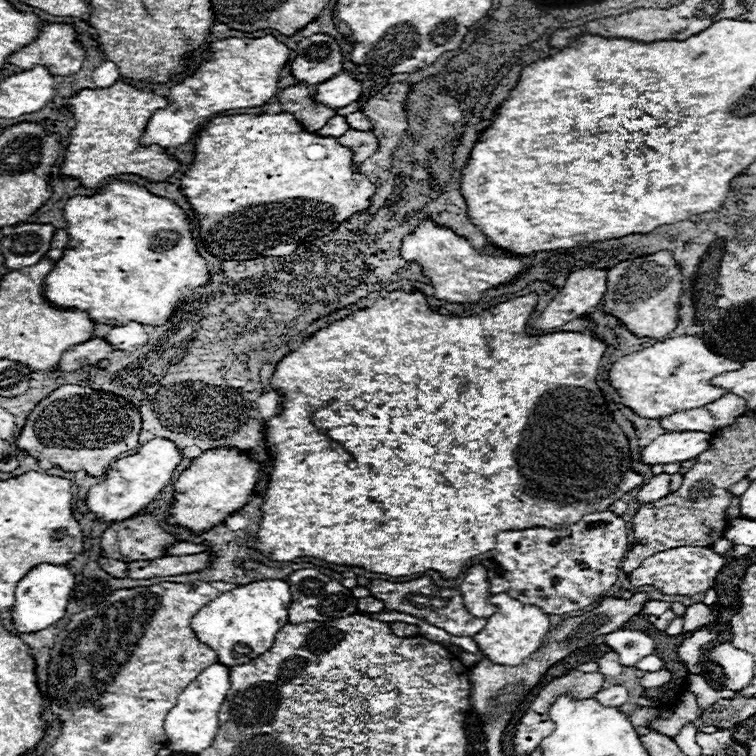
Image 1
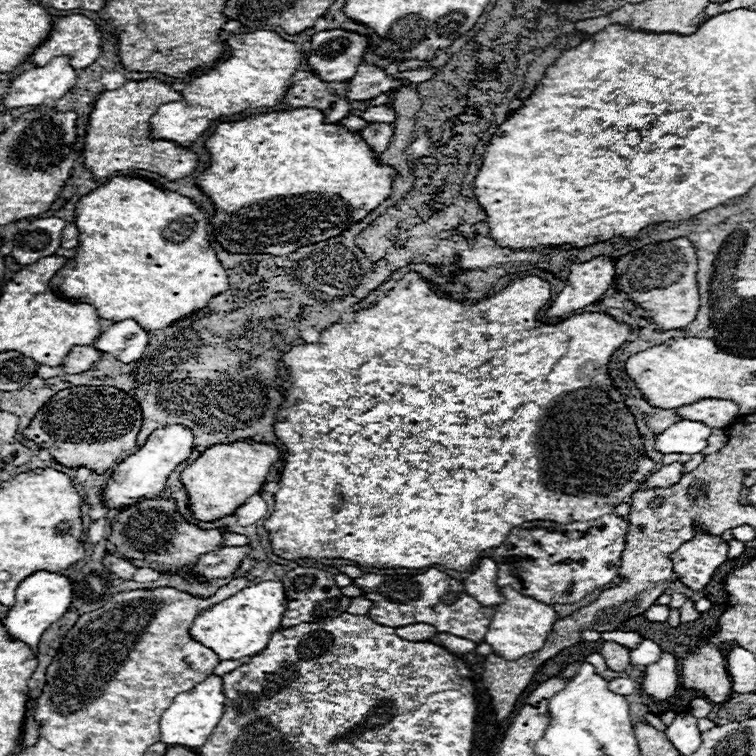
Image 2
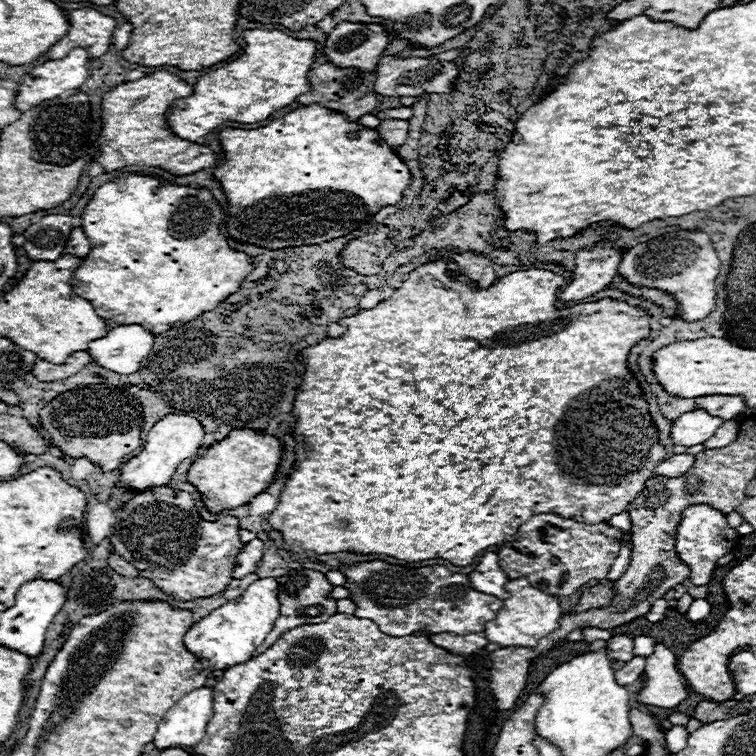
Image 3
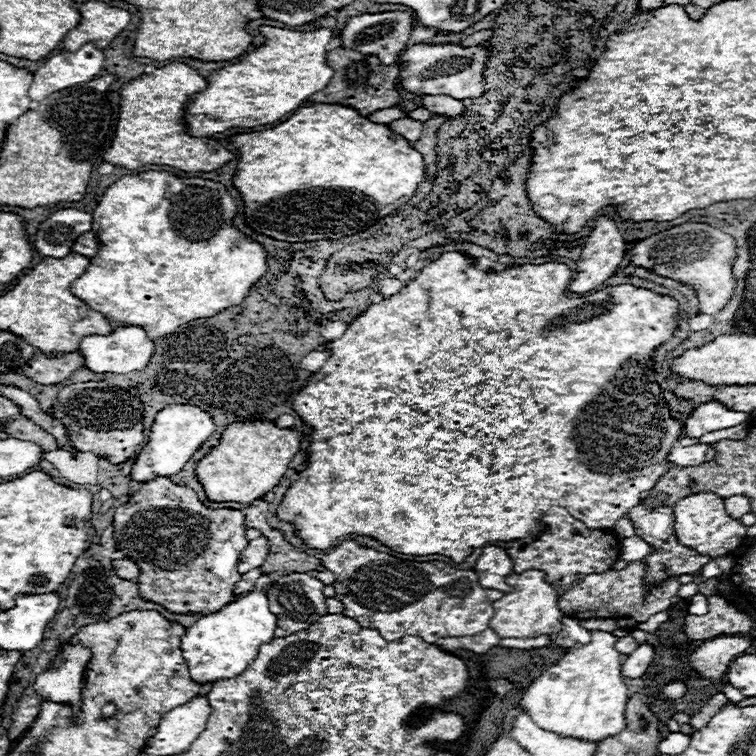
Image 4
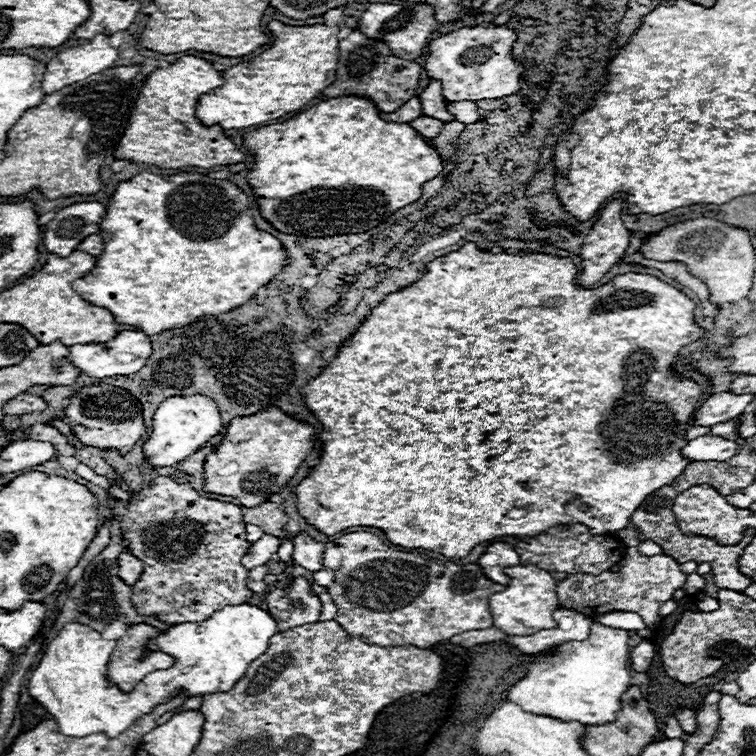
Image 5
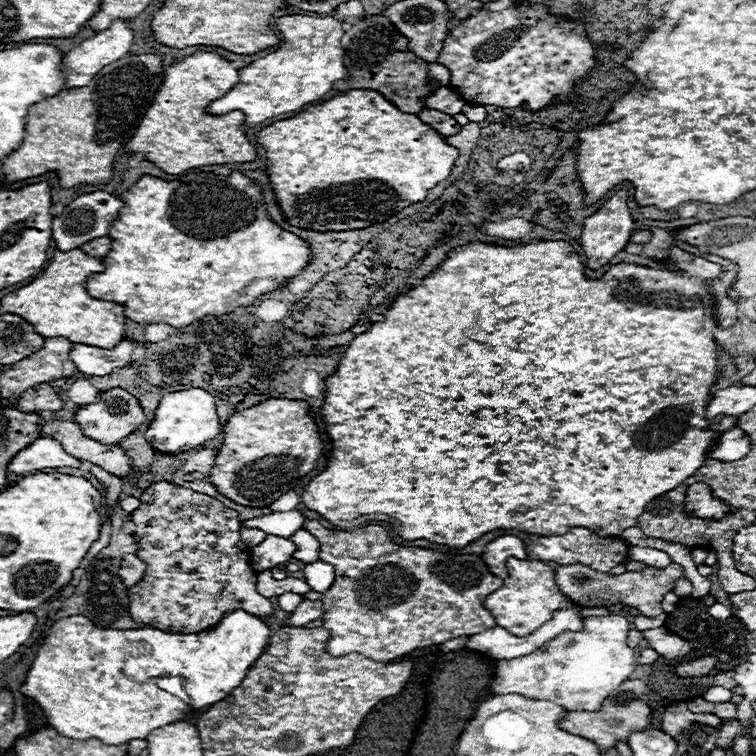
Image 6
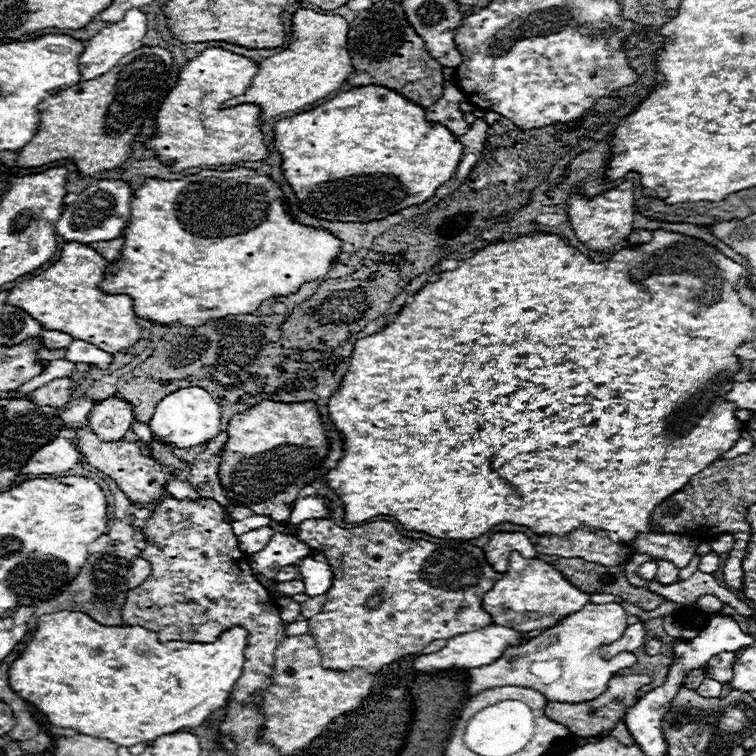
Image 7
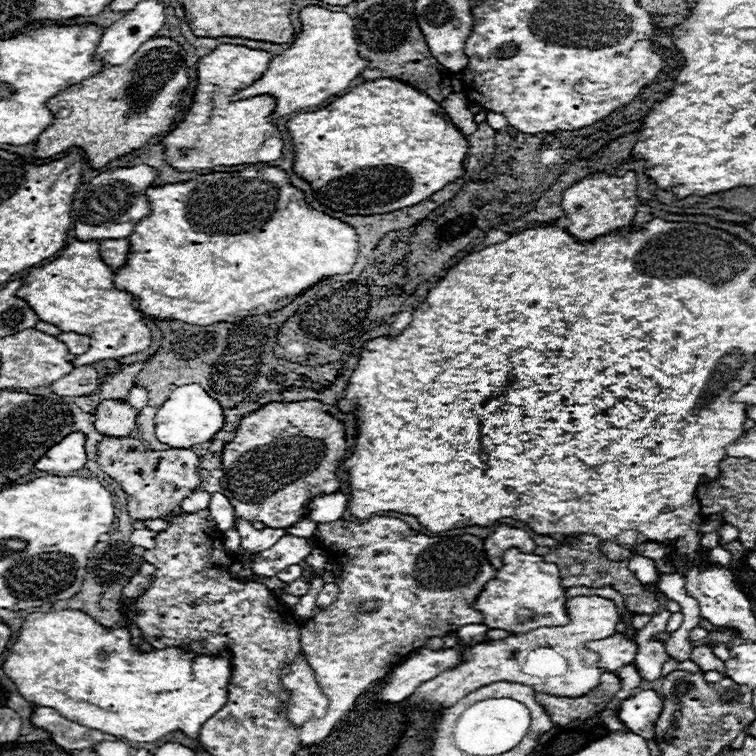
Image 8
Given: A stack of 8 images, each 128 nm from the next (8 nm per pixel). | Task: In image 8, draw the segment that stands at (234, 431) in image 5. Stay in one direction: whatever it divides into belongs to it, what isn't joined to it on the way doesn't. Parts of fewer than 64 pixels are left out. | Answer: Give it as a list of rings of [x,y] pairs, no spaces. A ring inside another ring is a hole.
[[[320,400],[270,402],[240,420],[234,440],[226,442],[222,452],[222,494],[230,498],[234,514],[246,522],[262,522],[268,528],[290,528],[306,516],[308,504],[320,494],[332,494],[342,486],[336,476],[340,460],[346,454],[346,426],[336,416],[322,410]]]

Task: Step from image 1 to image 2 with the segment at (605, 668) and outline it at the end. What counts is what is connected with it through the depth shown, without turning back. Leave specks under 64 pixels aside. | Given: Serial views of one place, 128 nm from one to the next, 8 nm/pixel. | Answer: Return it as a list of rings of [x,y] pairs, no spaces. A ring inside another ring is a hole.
[[[604,642],[600,654],[606,660],[606,666],[610,670],[614,670],[614,672],[622,672],[630,664],[630,650],[626,646],[622,646],[622,644]]]

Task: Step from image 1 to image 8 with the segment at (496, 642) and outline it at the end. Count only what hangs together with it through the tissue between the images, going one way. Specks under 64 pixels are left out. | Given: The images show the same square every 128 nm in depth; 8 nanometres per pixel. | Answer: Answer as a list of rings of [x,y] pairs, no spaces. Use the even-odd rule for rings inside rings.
[[[508,548],[502,560],[504,566],[498,570],[496,578],[492,578],[472,602],[472,608],[476,608],[484,616],[484,626],[524,634],[540,626],[568,624],[564,608],[566,596],[564,588],[560,586],[560,572],[554,564],[544,562],[542,556],[524,554],[516,548]]]

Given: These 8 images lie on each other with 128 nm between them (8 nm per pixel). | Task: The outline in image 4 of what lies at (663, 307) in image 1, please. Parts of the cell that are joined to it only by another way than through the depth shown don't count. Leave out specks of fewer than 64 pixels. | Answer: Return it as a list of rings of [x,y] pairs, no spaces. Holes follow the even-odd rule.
[[[684,222],[636,242],[628,254],[632,256],[630,264],[644,266],[660,276],[674,278],[692,286],[698,294],[702,314],[720,312],[734,296],[736,278],[732,274],[732,266],[736,260],[736,240],[722,230],[712,228],[710,224]]]

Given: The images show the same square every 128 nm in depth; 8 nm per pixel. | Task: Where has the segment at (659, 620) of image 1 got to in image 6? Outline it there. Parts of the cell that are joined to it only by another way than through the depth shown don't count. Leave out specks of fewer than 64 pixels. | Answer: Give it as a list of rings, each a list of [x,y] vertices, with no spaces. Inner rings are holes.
[[[568,564],[568,566],[556,568],[556,584],[574,602],[578,602],[582,606],[610,606],[610,604],[624,602],[624,604],[638,608],[642,612],[642,616],[662,614],[664,594],[674,588],[674,582],[678,576],[684,576],[682,568],[678,564],[670,564],[664,570],[648,566],[646,572],[624,572],[620,576],[596,572],[588,566],[580,566],[580,564]]]

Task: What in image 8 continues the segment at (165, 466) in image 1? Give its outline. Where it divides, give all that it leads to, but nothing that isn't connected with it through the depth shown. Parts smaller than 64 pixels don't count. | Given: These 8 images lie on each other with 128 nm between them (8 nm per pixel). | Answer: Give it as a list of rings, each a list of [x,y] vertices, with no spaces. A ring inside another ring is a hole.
[[[184,384],[176,388],[170,394],[170,398],[158,408],[154,418],[154,434],[158,442],[170,448],[192,448],[204,444],[212,440],[214,434],[222,430],[222,426],[224,426],[224,412],[220,404],[212,396],[208,396],[198,384]]]

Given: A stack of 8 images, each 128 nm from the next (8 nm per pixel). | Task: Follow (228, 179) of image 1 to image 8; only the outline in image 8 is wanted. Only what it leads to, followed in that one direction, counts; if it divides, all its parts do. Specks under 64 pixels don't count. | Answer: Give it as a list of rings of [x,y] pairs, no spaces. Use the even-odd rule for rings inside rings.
[[[378,78],[378,80],[370,80],[364,82],[356,88],[352,88],[352,92],[336,98],[332,104],[328,104],[322,110],[316,112],[306,112],[306,114],[296,114],[288,124],[286,124],[292,140],[294,140],[294,150],[296,150],[296,160],[294,160],[294,172],[300,174],[304,180],[308,180],[316,192],[316,198],[320,204],[332,208],[332,210],[342,210],[346,214],[386,214],[386,212],[394,212],[400,208],[408,208],[412,204],[418,204],[422,200],[426,200],[428,196],[432,196],[432,192],[438,192],[440,188],[444,188],[446,184],[450,184],[452,180],[460,178],[464,174],[464,158],[468,154],[468,140],[466,136],[450,122],[448,114],[444,112],[444,108],[432,100],[428,94],[412,88],[406,82],[400,80],[392,80],[392,78]]]

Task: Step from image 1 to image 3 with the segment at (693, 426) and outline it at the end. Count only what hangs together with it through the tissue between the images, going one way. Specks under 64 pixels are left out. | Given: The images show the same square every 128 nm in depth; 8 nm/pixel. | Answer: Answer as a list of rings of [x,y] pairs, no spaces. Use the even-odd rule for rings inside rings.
[[[722,394],[700,396],[700,398],[696,398],[696,404],[698,404],[696,408],[704,408],[706,412],[726,418],[726,420],[738,416],[746,408],[742,396],[722,396]]]

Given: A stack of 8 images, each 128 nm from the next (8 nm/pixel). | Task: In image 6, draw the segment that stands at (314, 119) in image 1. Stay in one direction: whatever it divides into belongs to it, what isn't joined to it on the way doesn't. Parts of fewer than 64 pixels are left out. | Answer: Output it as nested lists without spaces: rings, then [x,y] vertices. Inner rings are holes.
[[[372,14],[358,20],[342,36],[342,48],[346,52],[344,64],[348,68],[348,78],[340,80],[336,84],[336,90],[342,90],[342,92],[352,88],[378,90],[388,100],[392,100],[402,112],[418,114],[426,106],[424,98],[428,94],[434,94],[440,88],[440,84],[428,78],[428,62],[412,54],[408,50],[408,44],[410,44],[408,38],[404,38],[394,28],[394,24],[382,14]]]

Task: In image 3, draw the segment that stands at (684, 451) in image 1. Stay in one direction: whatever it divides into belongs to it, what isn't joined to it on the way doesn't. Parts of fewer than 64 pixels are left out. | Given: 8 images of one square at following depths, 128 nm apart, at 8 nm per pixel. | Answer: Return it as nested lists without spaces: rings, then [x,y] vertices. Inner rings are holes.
[[[692,410],[682,414],[678,420],[674,420],[670,438],[674,444],[694,446],[714,436],[718,426],[722,426],[724,422],[726,420],[722,420],[720,416],[712,416],[706,410]]]

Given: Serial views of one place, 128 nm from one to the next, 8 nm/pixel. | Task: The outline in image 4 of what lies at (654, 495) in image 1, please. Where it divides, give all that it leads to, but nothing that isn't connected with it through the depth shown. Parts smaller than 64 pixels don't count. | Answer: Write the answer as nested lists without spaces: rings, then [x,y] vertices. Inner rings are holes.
[[[694,444],[694,446],[674,446],[668,462],[674,466],[698,466],[702,462],[710,462],[716,456],[710,444]]]

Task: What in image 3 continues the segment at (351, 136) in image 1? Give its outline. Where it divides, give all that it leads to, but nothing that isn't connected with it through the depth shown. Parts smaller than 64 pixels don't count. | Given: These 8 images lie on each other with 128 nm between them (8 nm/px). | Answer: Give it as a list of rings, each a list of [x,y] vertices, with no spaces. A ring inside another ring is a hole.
[[[384,120],[376,130],[394,148],[402,146],[408,140],[408,120]]]

